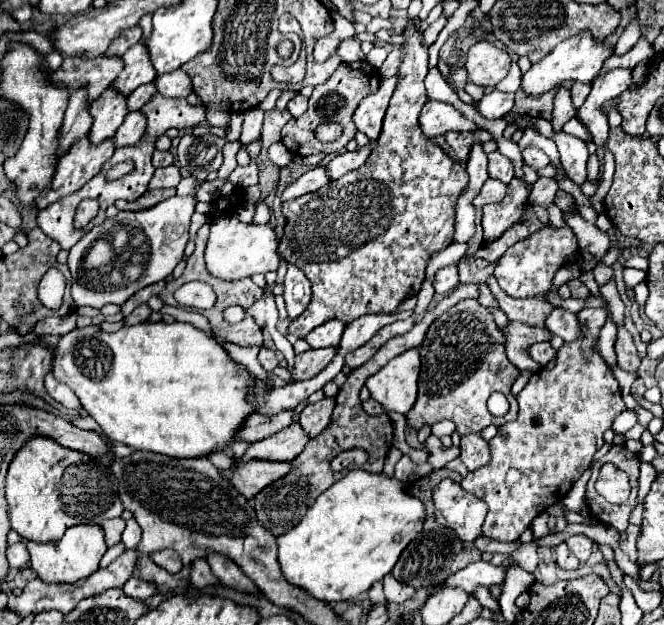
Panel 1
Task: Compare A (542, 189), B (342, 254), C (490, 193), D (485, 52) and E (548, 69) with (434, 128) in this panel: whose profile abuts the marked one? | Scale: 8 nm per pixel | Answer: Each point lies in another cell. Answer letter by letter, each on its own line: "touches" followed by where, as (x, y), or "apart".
A: apart
B: touches (420, 125)
C: apart
D: apart
E: apart

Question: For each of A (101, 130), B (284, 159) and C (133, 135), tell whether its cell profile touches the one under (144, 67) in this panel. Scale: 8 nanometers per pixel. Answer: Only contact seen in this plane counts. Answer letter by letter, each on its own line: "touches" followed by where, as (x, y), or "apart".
A: touches (118, 92)
B: apart
C: apart

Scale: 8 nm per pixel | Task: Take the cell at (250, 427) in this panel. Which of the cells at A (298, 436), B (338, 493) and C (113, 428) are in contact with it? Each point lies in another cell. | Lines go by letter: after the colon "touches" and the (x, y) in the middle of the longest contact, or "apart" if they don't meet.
A: touches (273, 434)
B: apart
C: touches (243, 424)

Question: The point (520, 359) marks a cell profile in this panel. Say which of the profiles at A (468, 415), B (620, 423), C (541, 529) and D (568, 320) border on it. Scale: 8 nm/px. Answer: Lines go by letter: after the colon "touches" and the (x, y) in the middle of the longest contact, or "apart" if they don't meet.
A: touches (505, 352)
B: apart
C: apart
D: touches (549, 330)

